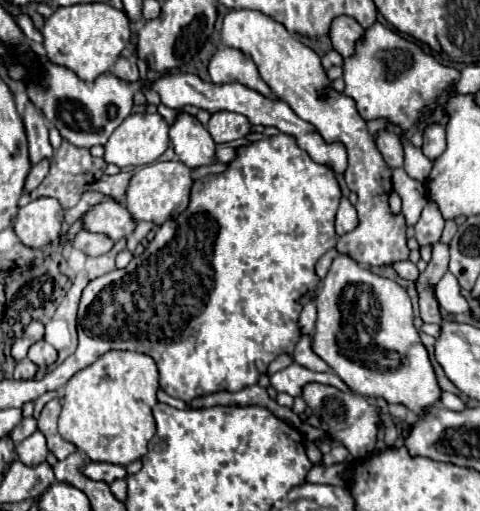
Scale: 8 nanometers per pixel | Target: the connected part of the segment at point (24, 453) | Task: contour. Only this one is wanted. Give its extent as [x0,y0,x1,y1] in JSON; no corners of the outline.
[17,431,47,465]

